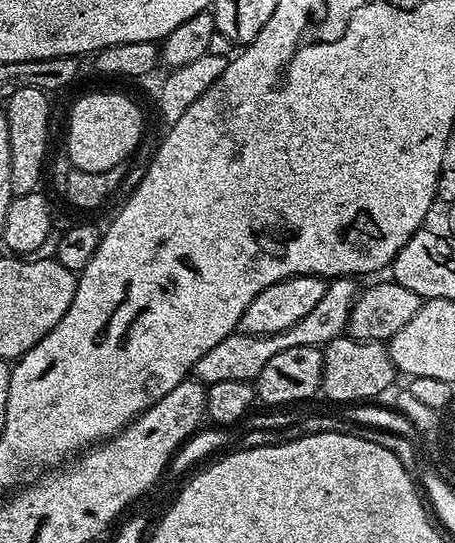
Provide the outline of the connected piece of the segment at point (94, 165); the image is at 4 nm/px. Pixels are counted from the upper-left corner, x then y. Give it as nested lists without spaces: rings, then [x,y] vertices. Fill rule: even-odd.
[[[87,93],[84,97],[79,97],[71,105],[71,114],[67,117],[67,157],[70,164],[81,171],[109,171],[109,167],[117,167],[124,164],[127,156],[139,145],[139,140],[143,137],[143,113],[139,110],[139,105],[131,97],[126,97],[123,93]]]

